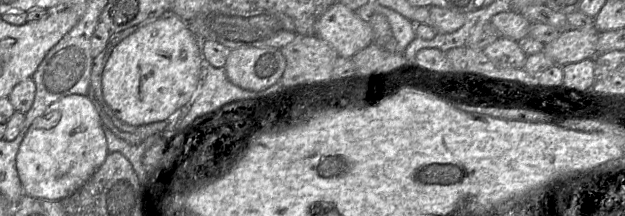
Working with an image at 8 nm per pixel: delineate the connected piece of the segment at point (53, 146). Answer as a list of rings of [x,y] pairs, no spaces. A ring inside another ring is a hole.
[[[68,95],[52,103],[28,129],[16,155],[24,195],[60,200],[79,190],[103,164],[107,155],[103,124],[87,95]]]

